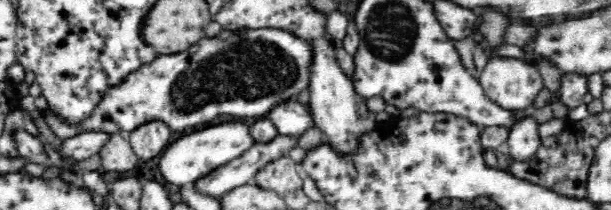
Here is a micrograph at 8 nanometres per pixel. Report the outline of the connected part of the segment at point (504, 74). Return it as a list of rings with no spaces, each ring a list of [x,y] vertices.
[[[501,56],[487,61],[478,81],[491,102],[511,112],[531,106],[544,86],[535,66],[523,59]]]

